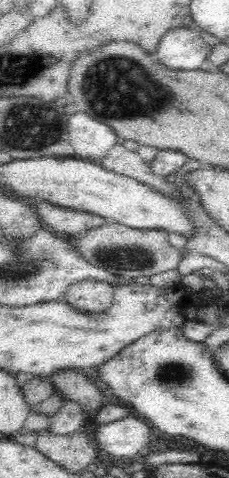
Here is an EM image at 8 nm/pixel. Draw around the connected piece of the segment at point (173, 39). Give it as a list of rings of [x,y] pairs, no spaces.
[[[178,27],[166,32],[156,49],[159,63],[174,71],[198,71],[205,68],[211,47],[198,30]]]

